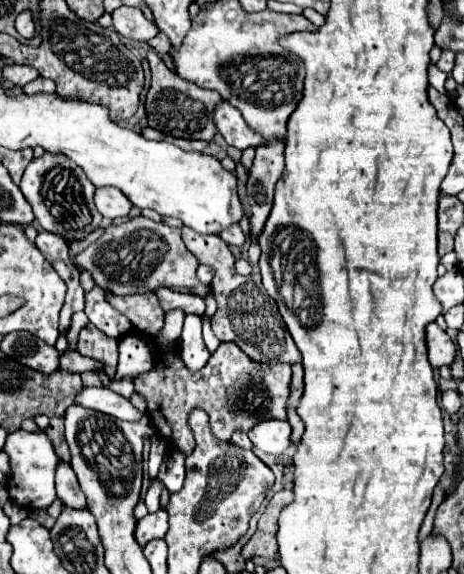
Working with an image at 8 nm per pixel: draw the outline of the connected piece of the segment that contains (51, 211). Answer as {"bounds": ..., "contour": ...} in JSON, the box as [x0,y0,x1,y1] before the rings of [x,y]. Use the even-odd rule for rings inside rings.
{"bounds":[20,151,102,241],"contour":[[[46,151],[42,157],[32,159],[22,175],[20,191],[24,193],[26,201],[32,205],[38,225],[48,233],[62,235],[66,241],[84,239],[102,221],[92,201],[94,195],[92,181],[66,155],[52,155],[50,151]]]}

